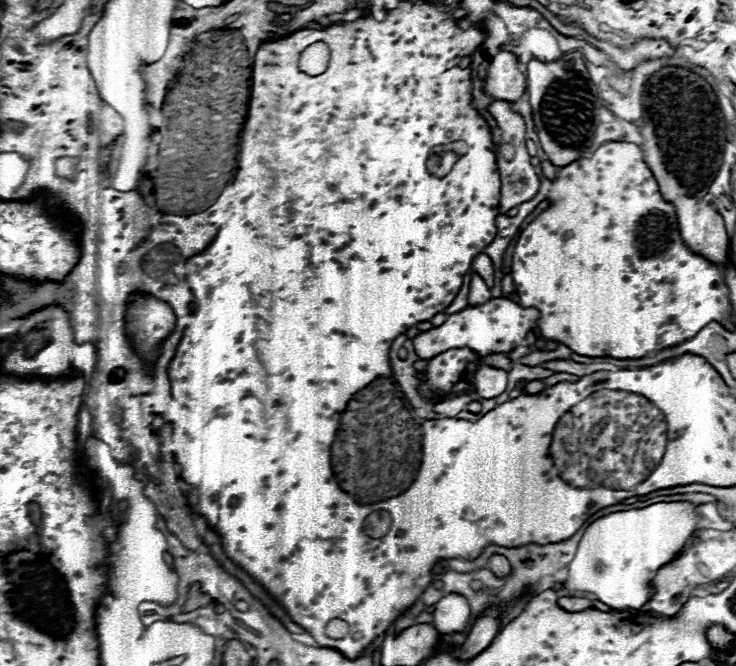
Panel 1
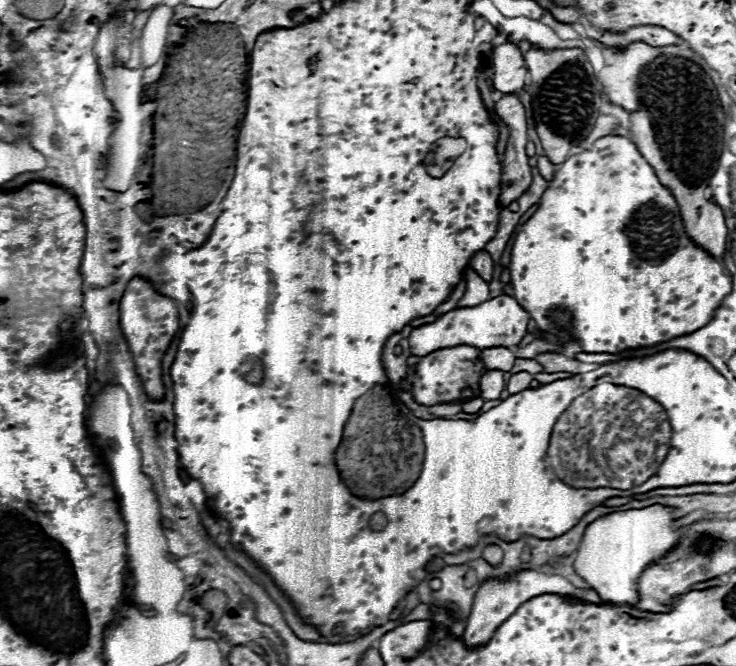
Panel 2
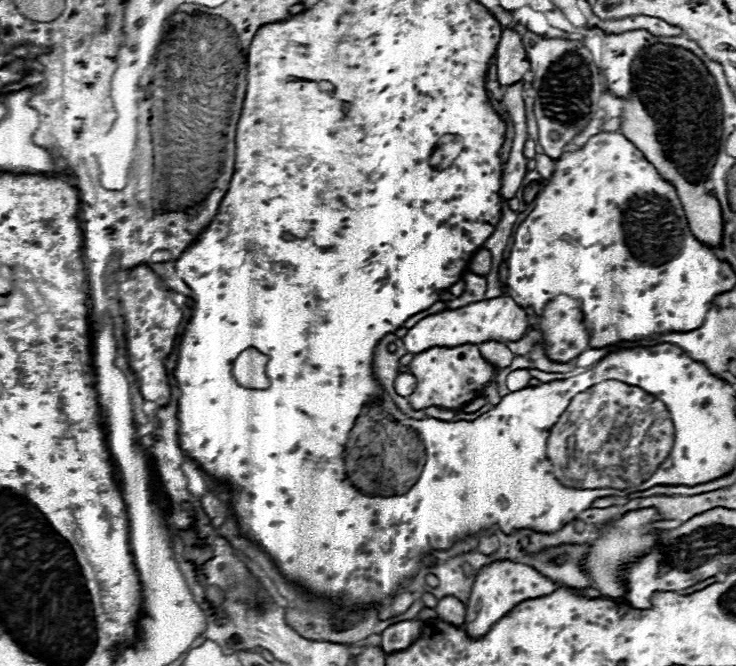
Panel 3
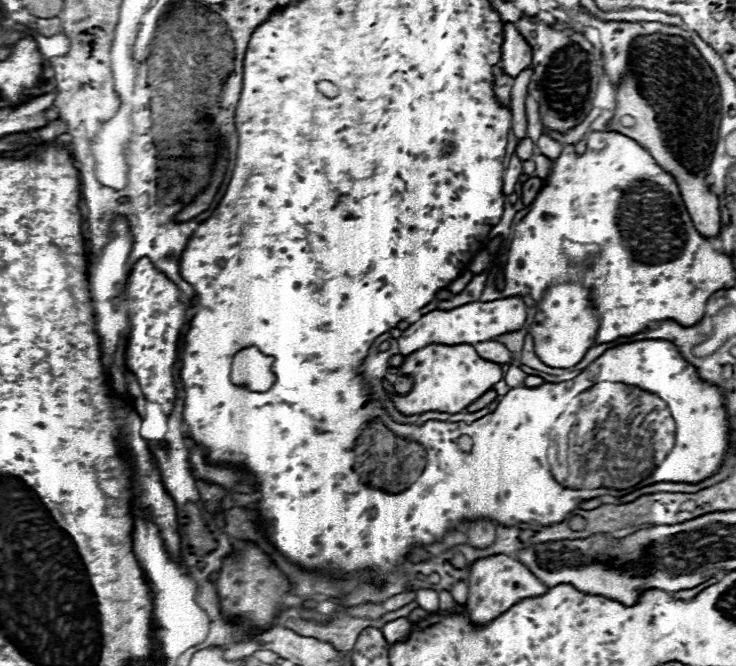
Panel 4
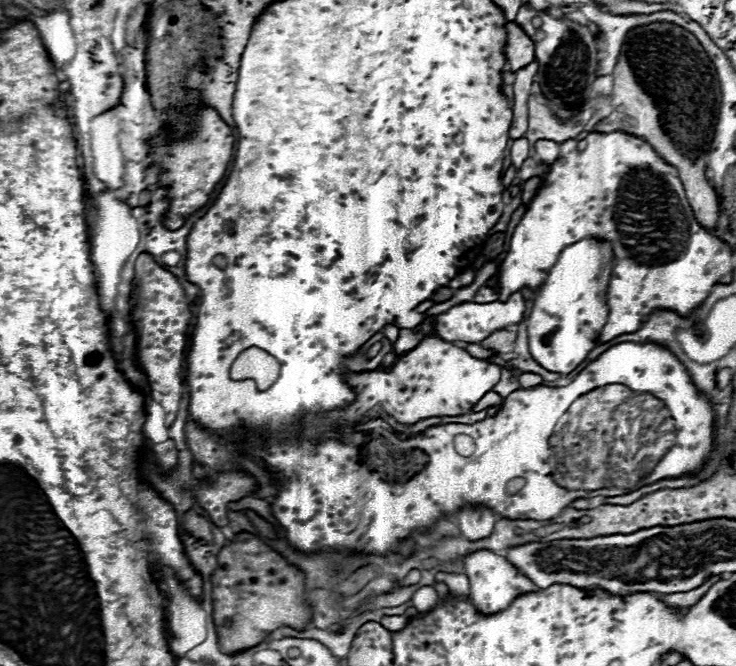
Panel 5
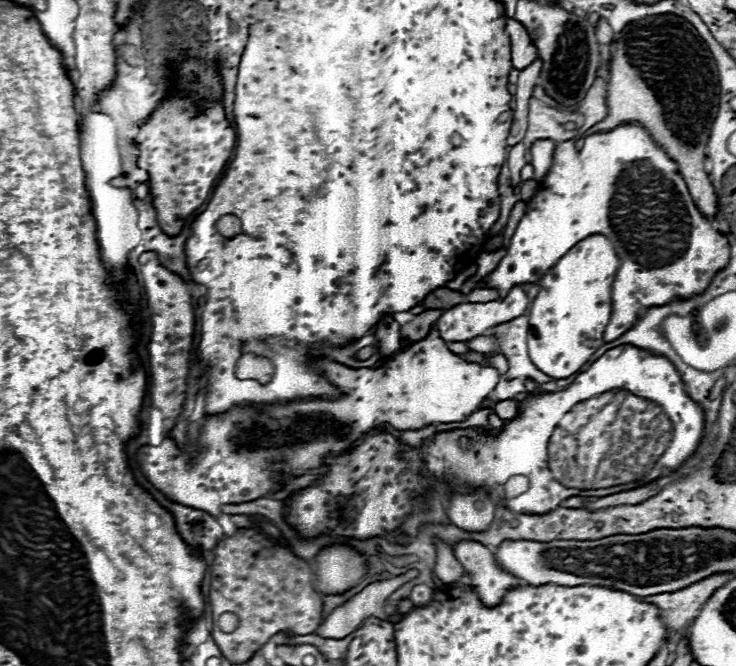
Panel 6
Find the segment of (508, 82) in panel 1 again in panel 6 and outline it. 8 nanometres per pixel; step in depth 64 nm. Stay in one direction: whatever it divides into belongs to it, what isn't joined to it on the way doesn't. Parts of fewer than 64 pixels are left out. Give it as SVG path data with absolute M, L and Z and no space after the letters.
M508 18L506 30L508 30L508 36L510 36L510 44L512 44L510 46L512 68L522 70L538 58L538 50L534 46L534 42L530 40L526 28L520 22L516 22L514 18Z

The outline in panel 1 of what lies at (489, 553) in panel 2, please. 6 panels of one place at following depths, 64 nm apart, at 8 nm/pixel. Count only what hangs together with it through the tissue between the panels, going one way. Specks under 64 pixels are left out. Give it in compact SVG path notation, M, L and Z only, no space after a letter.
M492 556L488 568L494 572L496 578L504 578L510 574L510 562L504 556Z

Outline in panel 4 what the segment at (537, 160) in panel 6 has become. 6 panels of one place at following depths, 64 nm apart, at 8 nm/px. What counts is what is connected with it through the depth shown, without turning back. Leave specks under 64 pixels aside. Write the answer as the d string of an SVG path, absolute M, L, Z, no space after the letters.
M542 134L542 136L540 136L540 140L538 140L536 144L538 144L540 152L542 152L544 156L552 158L552 160L556 160L556 158L560 156L560 152L562 152L562 144L560 144L560 142L556 142L556 140L552 140L548 134Z

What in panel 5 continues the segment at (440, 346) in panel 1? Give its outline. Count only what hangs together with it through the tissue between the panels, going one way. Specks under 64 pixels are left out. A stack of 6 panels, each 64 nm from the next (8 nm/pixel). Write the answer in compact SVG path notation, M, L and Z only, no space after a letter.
M514 292L506 302L498 302L498 300L496 302L486 302L486 304L464 302L464 304L458 304L458 306L450 308L448 312L424 318L414 328L400 330L400 336L396 340L396 354L406 354L410 350L414 350L428 334L434 334L436 338L440 338L444 342L468 342L468 344L482 342L484 338L488 338L496 330L502 330L506 326L522 322L524 320L524 312L526 312L526 300L524 300L524 296L520 292Z

